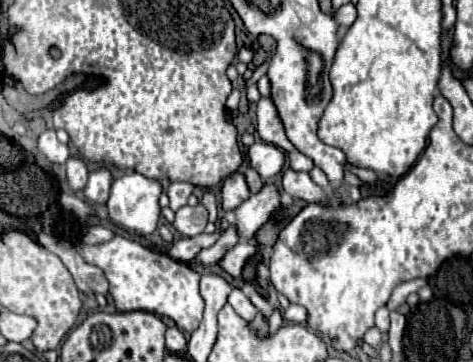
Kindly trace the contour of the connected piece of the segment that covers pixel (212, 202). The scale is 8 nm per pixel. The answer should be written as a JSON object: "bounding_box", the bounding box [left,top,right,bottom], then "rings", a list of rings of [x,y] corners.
{"bounding_box":[201,190,217,222],"rings":[[[205,190],[201,202],[209,212],[209,222],[217,222],[217,200],[215,200],[215,194],[211,190]]]}

